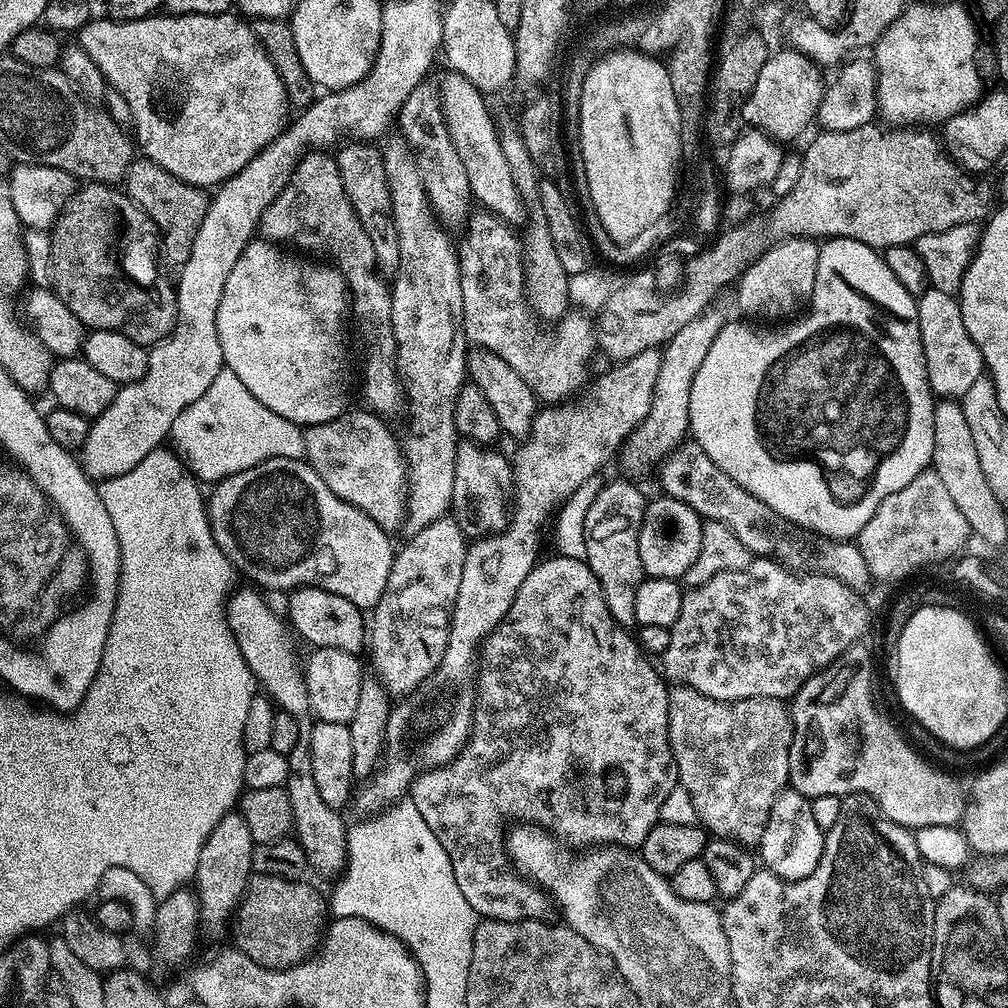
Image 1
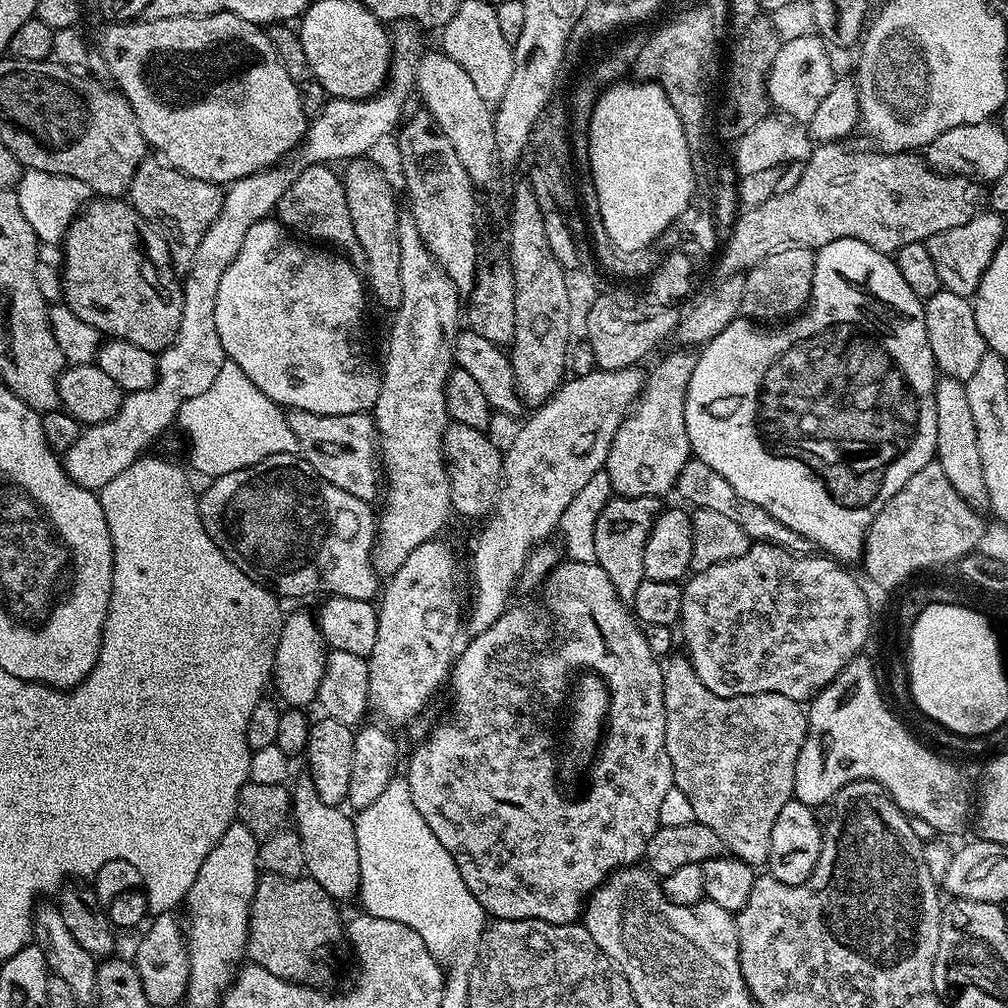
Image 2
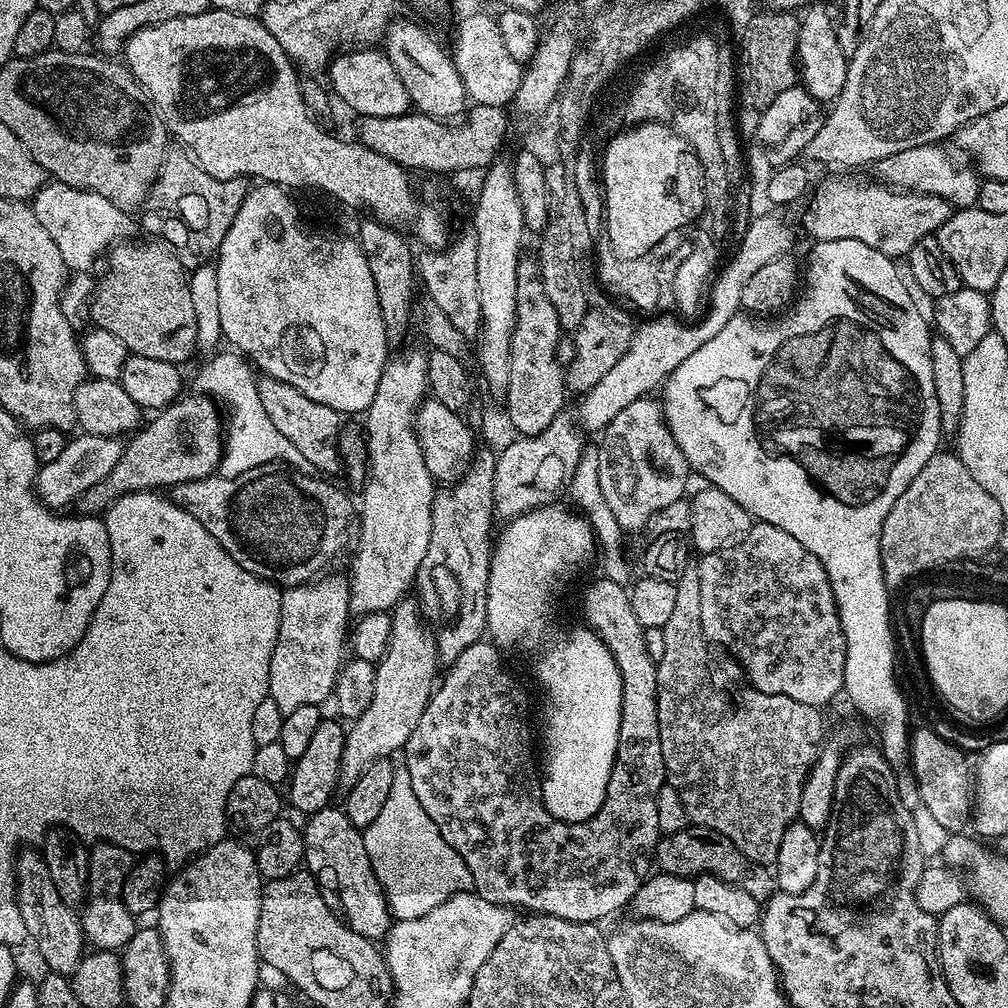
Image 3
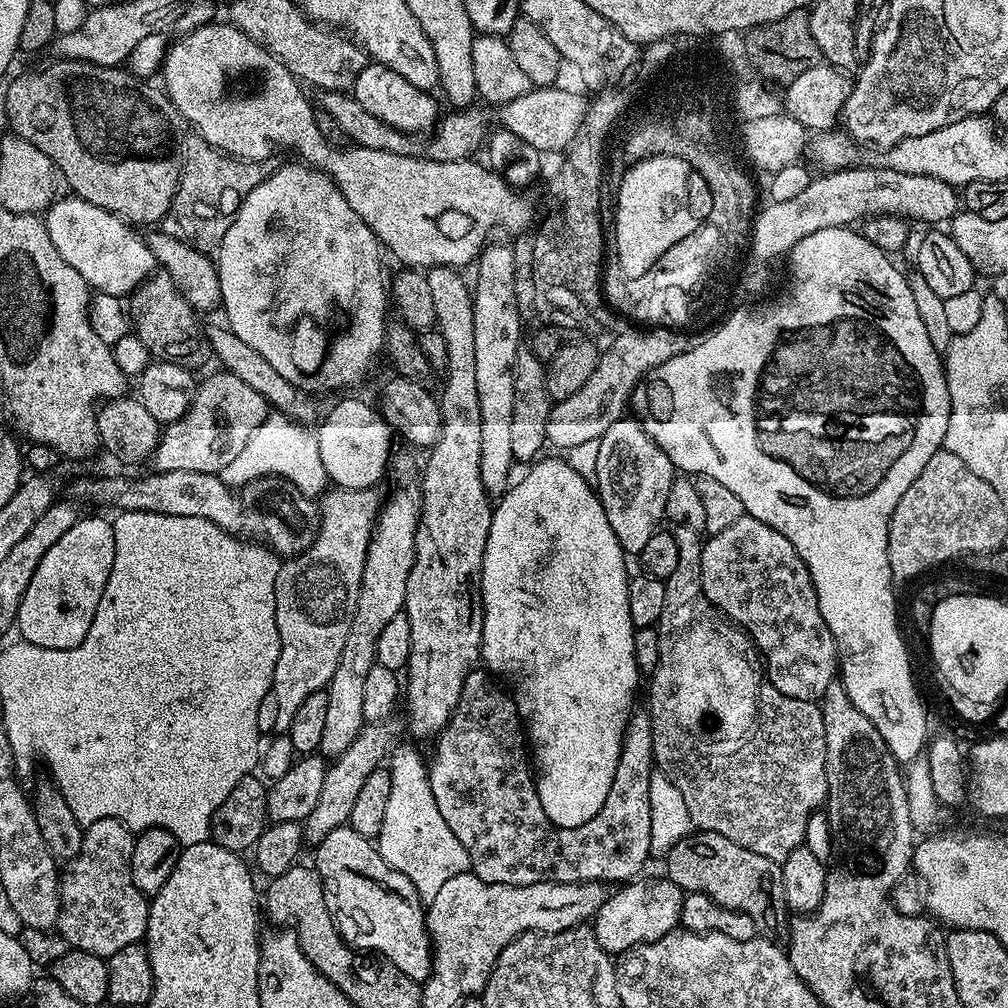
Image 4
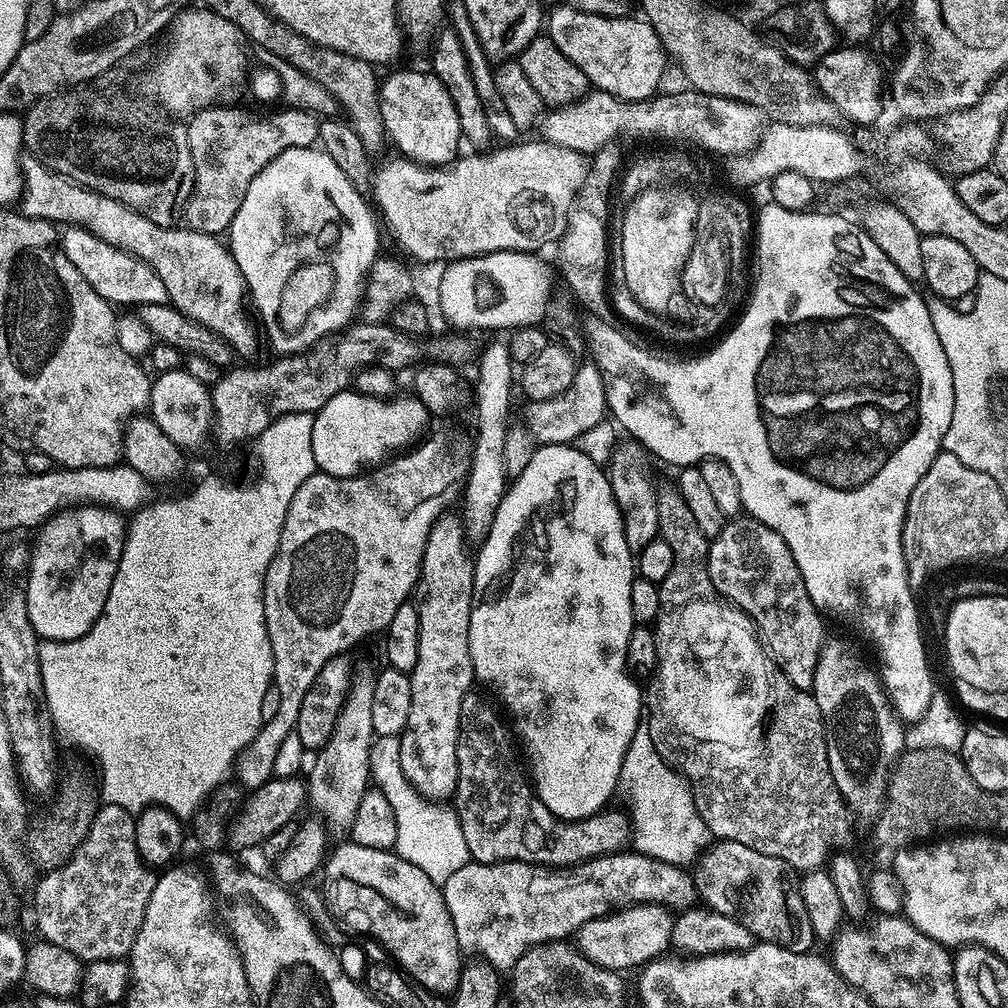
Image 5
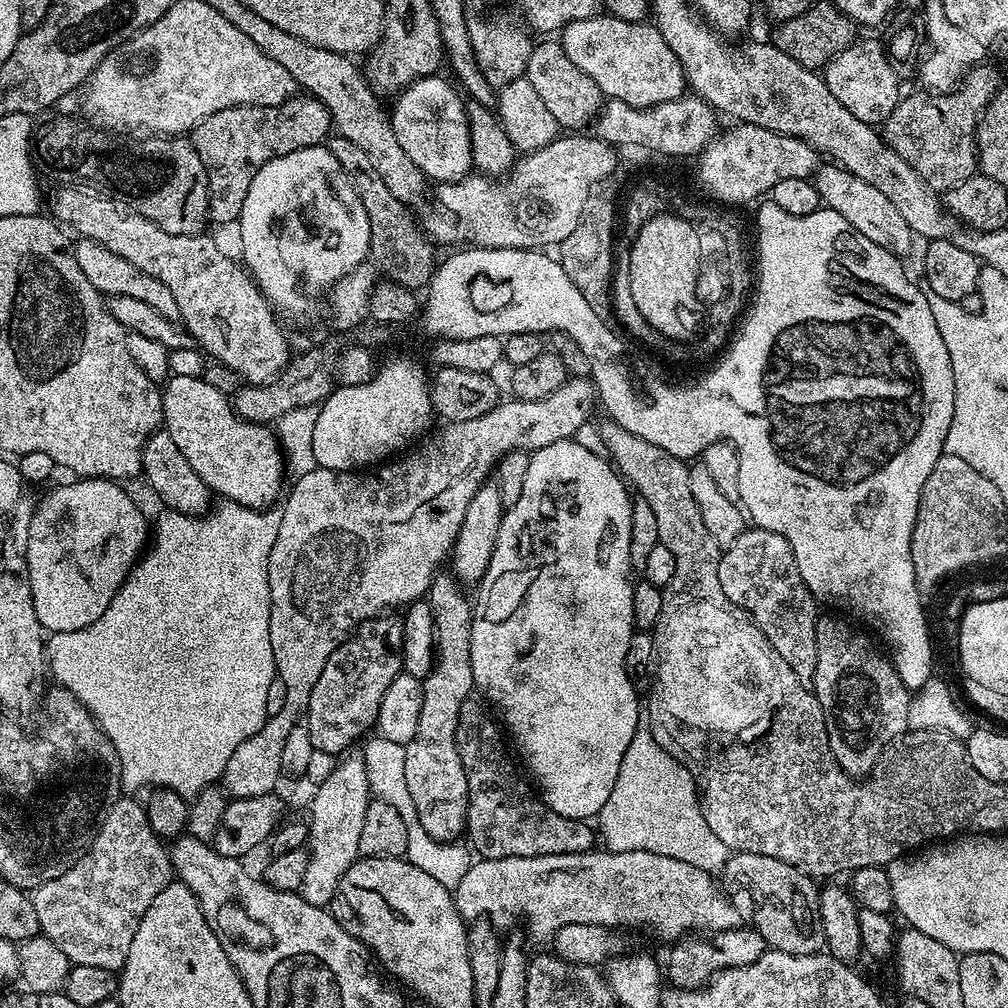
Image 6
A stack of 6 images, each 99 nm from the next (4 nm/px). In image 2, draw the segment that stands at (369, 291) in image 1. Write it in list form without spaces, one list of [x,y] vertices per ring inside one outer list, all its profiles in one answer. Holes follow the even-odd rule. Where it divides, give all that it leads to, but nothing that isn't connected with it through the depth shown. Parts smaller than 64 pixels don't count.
[[[309,164],[307,168],[299,169],[290,190],[286,190],[286,194],[282,194],[282,198],[276,203],[274,216],[293,233],[301,237],[309,236],[312,239],[309,241],[329,240],[333,249],[339,250],[353,264],[360,266],[363,265],[364,255],[354,234],[354,222],[350,222],[350,206],[346,206],[344,181],[337,169],[335,172],[332,168],[335,167],[328,164]]]

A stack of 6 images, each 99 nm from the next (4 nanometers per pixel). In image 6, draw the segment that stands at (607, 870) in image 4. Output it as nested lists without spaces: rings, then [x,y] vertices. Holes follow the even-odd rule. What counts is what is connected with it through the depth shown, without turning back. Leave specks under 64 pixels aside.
[[[470,698],[460,708],[460,726],[456,729],[456,745],[460,751],[460,757],[462,758],[462,766],[466,770],[466,782],[468,783],[468,822],[466,825],[467,839],[472,839],[474,843],[481,844],[482,847],[488,848],[492,844],[492,852],[490,852],[491,859],[497,860],[498,858],[518,858],[519,856],[525,856],[526,858],[534,858],[535,856],[549,856],[550,854],[570,854],[571,852],[587,852],[593,847],[592,844],[592,832],[594,836],[594,828],[591,823],[581,822],[579,820],[571,820],[565,816],[560,816],[554,810],[550,810],[547,804],[540,799],[539,795],[534,791],[533,785],[529,783],[527,779],[523,780],[522,777],[516,773],[516,768],[512,765],[512,760],[508,757],[508,752],[504,749],[504,740],[500,737],[500,732],[496,729],[494,721],[488,717],[489,709],[485,707],[479,699]]]

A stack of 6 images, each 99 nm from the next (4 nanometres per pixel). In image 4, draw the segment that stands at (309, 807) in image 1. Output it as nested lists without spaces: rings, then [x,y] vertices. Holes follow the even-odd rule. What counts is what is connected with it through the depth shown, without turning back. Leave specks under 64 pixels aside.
[[[351,826],[342,828],[335,828],[326,834],[326,838],[322,838],[320,844],[315,845],[314,852],[316,852],[316,861],[314,867],[320,873],[320,880],[324,883],[324,900],[328,904],[328,911],[332,913],[332,919],[336,922],[344,920],[342,932],[345,937],[357,949],[371,950],[373,953],[379,954],[389,960],[394,966],[398,966],[398,970],[402,970],[402,974],[406,974],[412,980],[423,982],[432,974],[432,937],[428,934],[428,922],[426,919],[426,908],[422,903],[422,897],[416,892],[416,887],[410,882],[410,878],[406,878],[406,874],[402,874],[398,870],[391,868],[388,863],[382,858],[379,847],[369,837],[358,834]]]

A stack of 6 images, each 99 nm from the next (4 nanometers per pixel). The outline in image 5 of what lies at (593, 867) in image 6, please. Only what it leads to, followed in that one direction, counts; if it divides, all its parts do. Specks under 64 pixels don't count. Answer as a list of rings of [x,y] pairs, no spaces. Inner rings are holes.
[[[635,850],[599,856],[571,868],[545,868],[518,863],[517,860],[501,864],[470,862],[444,880],[442,891],[461,953],[481,956],[485,965],[495,968],[501,974],[511,970],[518,958],[522,958],[524,951],[533,944],[545,944],[548,940],[568,940],[586,922],[626,908],[629,904],[663,904],[670,910],[683,910],[693,907],[698,900],[692,877],[683,867],[666,864]]]

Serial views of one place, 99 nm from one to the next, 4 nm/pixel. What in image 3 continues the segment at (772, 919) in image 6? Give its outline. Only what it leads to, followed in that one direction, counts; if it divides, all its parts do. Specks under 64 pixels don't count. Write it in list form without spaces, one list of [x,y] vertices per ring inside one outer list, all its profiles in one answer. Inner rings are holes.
[[[689,826],[677,832],[663,833],[656,844],[654,864],[659,871],[675,876],[717,876],[734,886],[742,886],[742,890],[746,890],[750,898],[761,902],[768,901],[773,892],[777,891],[776,877],[765,865],[756,864],[750,858],[746,858],[742,850],[734,846],[734,842],[709,828]]]

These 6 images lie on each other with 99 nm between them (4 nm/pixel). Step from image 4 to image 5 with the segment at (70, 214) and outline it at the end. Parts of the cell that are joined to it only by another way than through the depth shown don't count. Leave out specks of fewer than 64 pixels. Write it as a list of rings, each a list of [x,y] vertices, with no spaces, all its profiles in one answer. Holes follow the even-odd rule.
[[[68,226],[59,233],[60,249],[70,258],[74,270],[94,286],[94,290],[113,306],[119,304],[167,304],[169,303],[166,294],[166,286],[162,286],[162,278],[154,274],[146,262],[142,262],[136,256],[122,251],[107,244],[102,238],[95,236],[88,228],[79,226]]]

